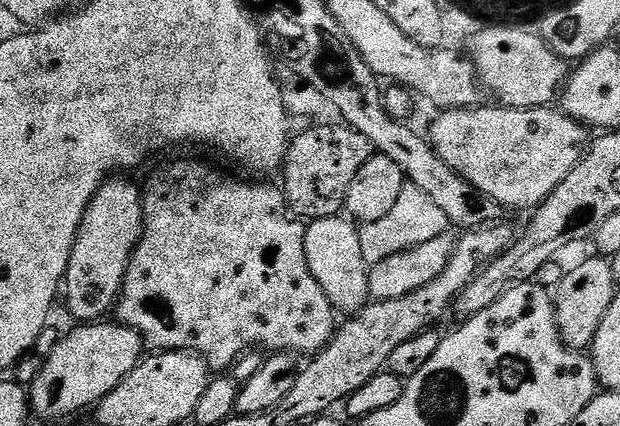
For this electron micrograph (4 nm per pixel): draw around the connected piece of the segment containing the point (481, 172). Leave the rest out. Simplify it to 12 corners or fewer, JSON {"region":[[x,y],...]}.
{"region":[[560,109],[438,113],[427,141],[503,208],[571,176],[586,127]]}

